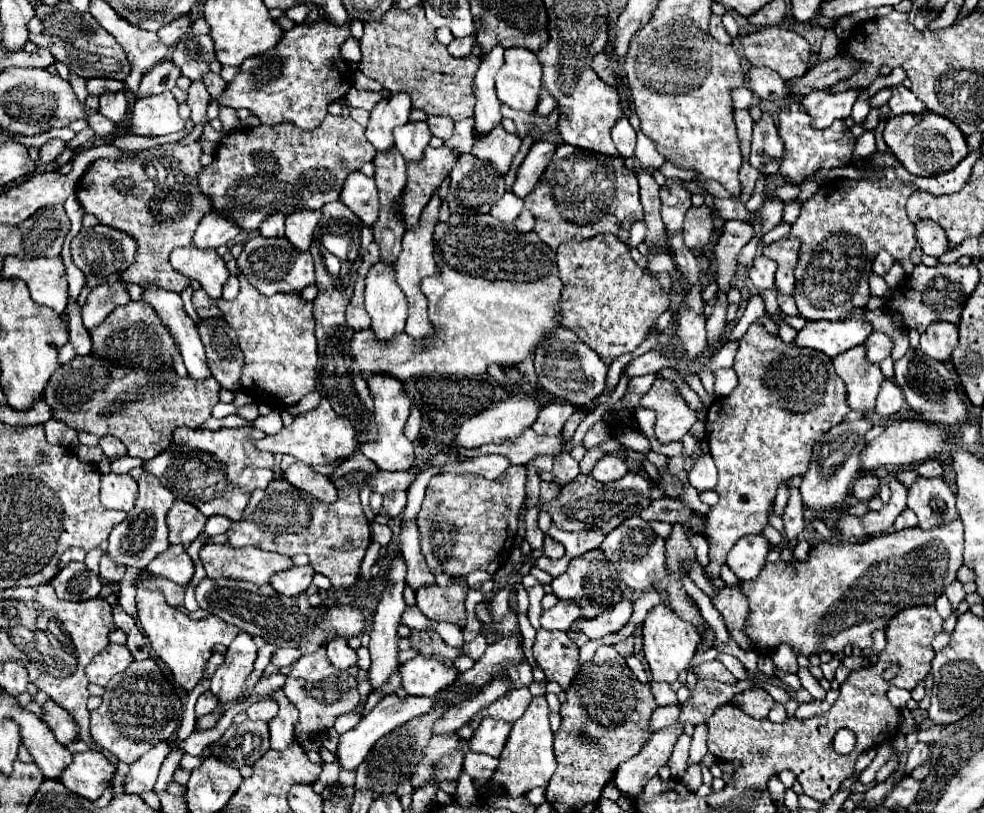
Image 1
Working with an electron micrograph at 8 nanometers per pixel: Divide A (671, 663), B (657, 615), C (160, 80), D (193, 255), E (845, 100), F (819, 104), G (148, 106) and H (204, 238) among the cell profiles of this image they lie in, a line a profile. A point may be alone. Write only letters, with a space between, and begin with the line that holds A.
A B
C
D
E F
G
H

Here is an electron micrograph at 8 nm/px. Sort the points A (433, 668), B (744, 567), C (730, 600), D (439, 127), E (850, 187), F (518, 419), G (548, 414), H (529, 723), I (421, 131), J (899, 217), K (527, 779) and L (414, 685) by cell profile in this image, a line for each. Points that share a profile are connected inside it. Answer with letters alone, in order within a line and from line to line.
A L
B
C
D
E J
F
G
H K
I

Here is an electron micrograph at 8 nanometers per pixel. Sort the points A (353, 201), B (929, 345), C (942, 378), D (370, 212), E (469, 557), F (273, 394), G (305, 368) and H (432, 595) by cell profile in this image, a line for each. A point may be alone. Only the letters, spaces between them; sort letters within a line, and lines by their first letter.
A D
B
C
E
F G
H

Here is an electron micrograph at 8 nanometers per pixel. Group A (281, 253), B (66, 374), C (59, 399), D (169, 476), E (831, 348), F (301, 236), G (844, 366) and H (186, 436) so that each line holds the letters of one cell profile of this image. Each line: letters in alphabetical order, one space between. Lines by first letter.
A
B C
D H
E
F
G

